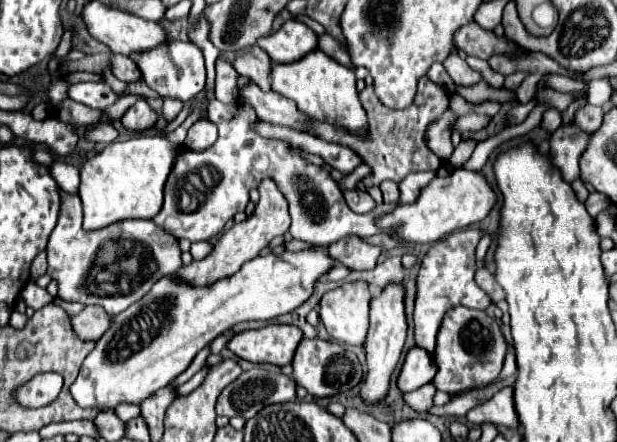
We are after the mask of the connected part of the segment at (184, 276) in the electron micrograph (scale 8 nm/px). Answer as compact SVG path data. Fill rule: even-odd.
M264 179L260 183L258 191L260 191L260 201L258 201L254 213L246 221L234 225L230 231L222 233L222 237L216 241L216 245L210 251L210 255L206 255L200 261L192 261L190 265L182 265L176 271L176 277L180 281L184 281L184 283L188 283L192 287L208 287L208 285L212 285L212 283L216 283L216 281L220 281L224 277L230 277L230 275L234 275L242 267L242 263L254 259L264 247L268 247L268 243L274 237L284 235L288 231L288 227L290 227L288 203L280 195L276 183L272 183L272 179Z

